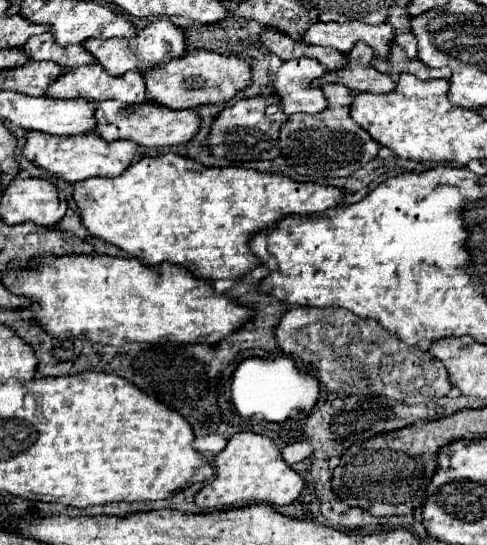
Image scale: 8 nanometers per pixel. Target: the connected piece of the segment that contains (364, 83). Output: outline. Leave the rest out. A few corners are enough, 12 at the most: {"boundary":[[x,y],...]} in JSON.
{"boundary":[[356,44],[346,68],[318,80],[340,82],[352,92],[392,92],[392,76],[378,72],[372,48]]}

